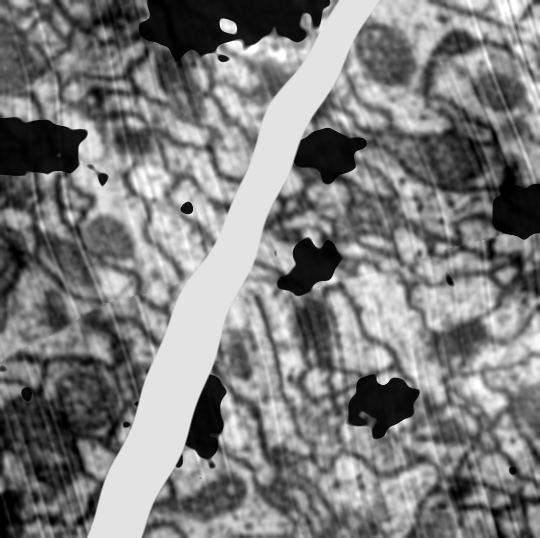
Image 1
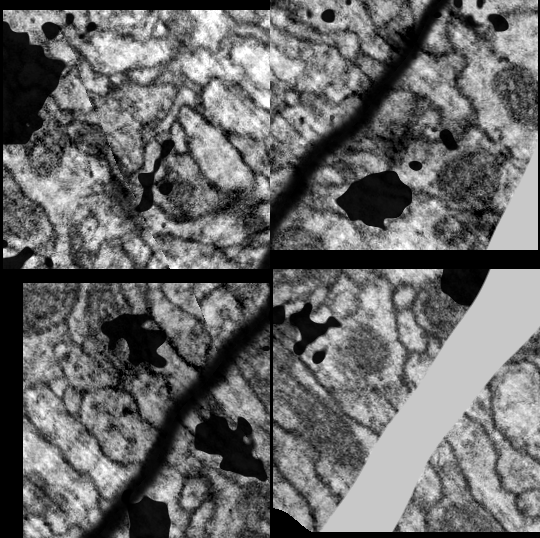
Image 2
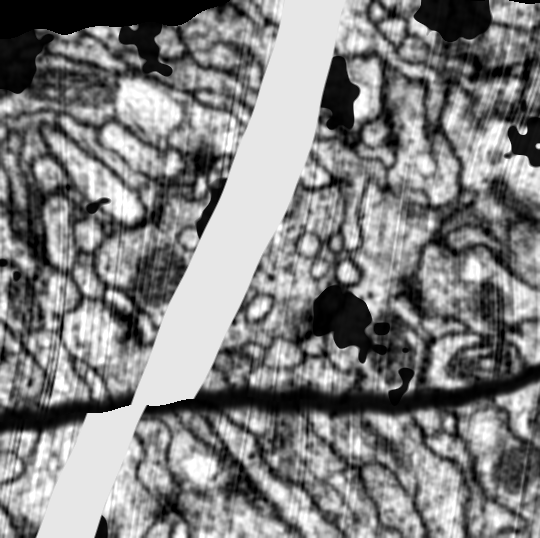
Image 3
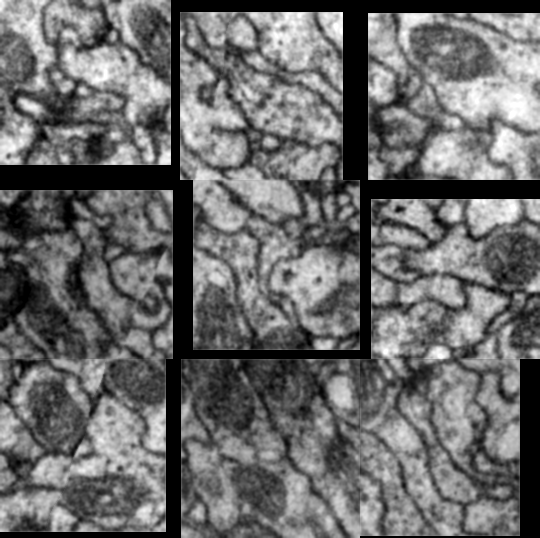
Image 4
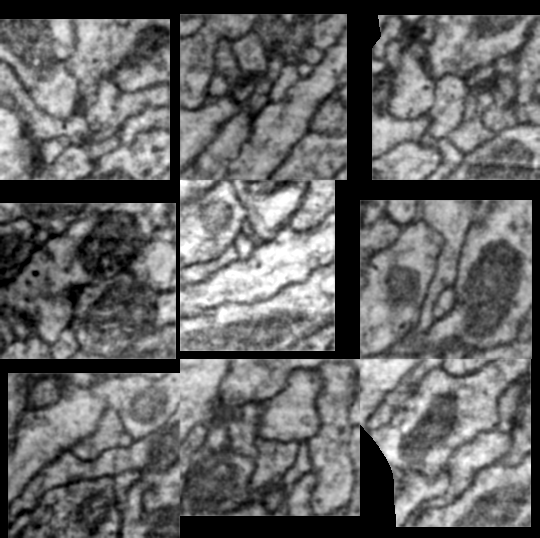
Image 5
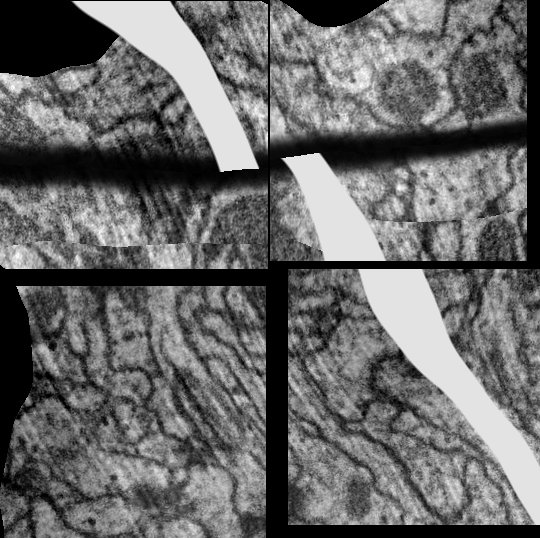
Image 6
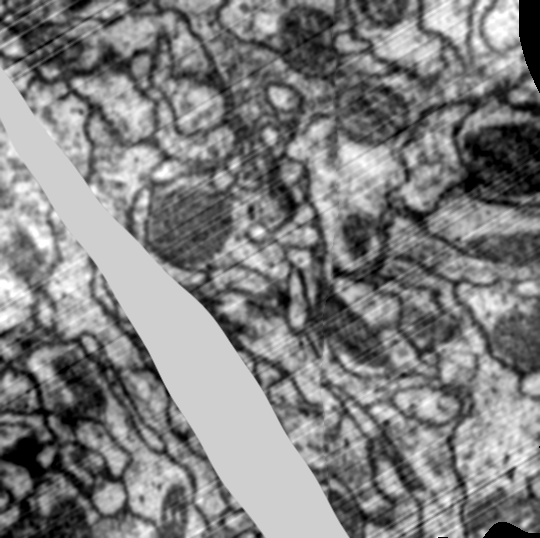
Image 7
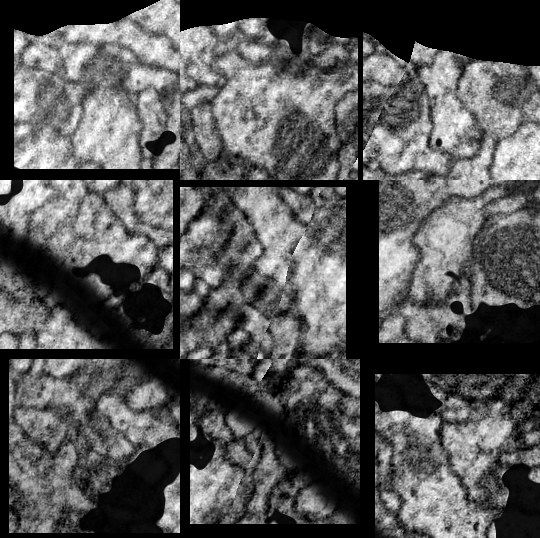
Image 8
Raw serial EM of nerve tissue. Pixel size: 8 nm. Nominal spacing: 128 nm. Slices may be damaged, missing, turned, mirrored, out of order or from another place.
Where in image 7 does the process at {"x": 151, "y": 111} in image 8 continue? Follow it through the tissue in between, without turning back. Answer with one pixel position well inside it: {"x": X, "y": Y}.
{"x": 140, "y": 69}

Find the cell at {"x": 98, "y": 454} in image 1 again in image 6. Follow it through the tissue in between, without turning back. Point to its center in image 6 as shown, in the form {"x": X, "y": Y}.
{"x": 106, "y": 518}

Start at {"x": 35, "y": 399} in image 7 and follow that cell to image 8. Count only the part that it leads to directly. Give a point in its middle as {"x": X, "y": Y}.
{"x": 45, "y": 425}

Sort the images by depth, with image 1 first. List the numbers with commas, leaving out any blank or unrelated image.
1, 5, 4, 2, 3, 6, 7, 8

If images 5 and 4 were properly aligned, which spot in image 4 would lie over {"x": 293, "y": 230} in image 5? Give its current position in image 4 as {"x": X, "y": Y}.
{"x": 320, "y": 407}

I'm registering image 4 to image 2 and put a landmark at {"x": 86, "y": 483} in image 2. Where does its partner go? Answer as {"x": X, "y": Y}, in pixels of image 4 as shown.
{"x": 0, "y": 450}

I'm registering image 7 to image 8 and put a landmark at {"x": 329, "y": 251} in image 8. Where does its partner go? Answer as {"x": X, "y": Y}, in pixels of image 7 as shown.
{"x": 350, "y": 130}

